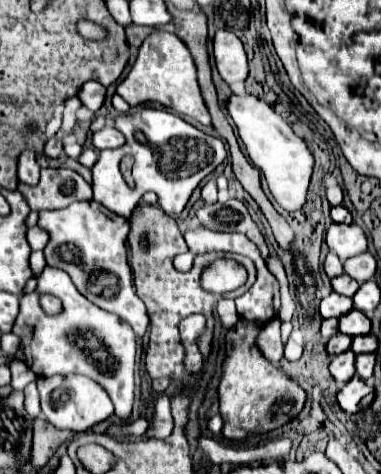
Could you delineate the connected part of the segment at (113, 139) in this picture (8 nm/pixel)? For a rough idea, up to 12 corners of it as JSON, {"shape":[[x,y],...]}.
{"shape":[[115,127],[93,133],[97,149],[117,149],[125,141]]}

